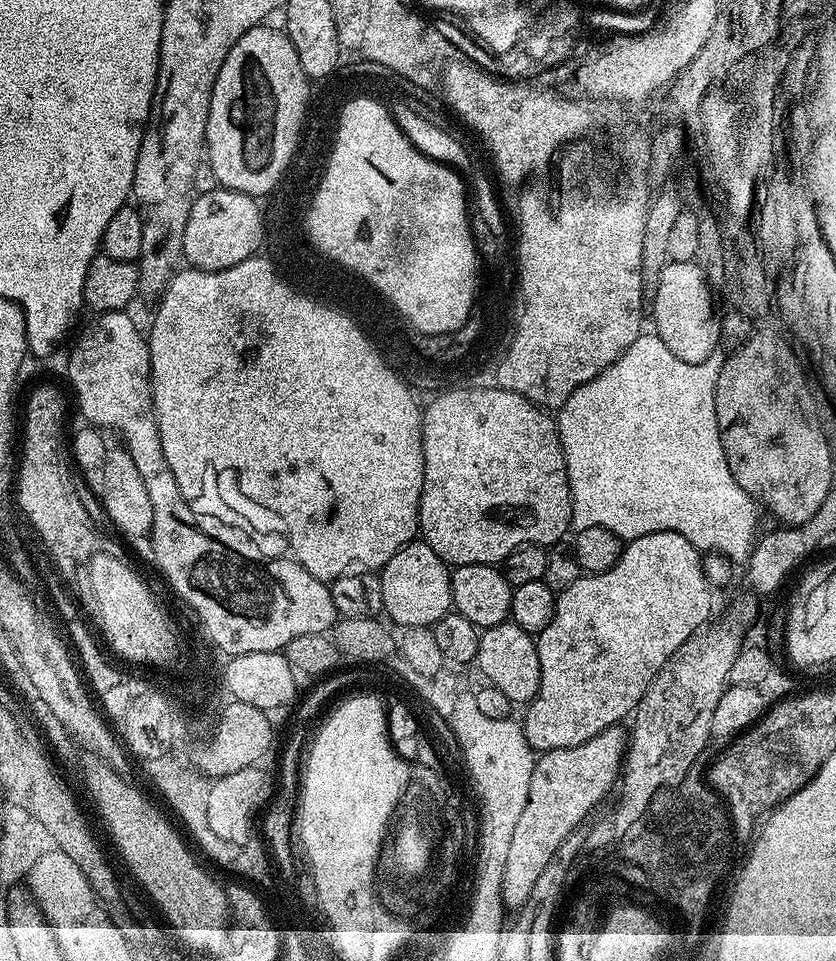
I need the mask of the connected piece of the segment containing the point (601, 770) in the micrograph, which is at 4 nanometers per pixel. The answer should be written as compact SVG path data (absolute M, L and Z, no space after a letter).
M620 726L607 728L590 742L582 742L582 746L550 750L536 756L530 794L518 818L518 826L514 826L510 851L506 853L506 870L502 874L505 909L523 908L530 898L530 890L534 890L542 870L546 870L546 862L554 858L558 846L581 827L580 823L603 802L604 795L617 787L626 753L626 732L622 729Z

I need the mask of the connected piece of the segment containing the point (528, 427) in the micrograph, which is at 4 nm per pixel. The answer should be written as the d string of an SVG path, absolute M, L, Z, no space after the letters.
M489 386L486 389L469 393L457 392L453 387L441 391L422 412L422 446L424 447L424 485L420 495L420 526L419 535L425 544L429 544L444 559L449 566L461 564L491 564L503 565L505 558L511 552L518 550L527 544L541 546L556 546L564 535L569 535L572 522L572 499L570 498L570 486L568 485L568 471L566 470L566 458L560 441L560 430L555 419L546 414L545 409L537 408L535 404L529 404L522 394L514 394L510 390L499 386Z

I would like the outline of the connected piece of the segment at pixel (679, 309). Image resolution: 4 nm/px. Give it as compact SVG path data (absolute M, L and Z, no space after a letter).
M669 262L655 277L656 293L652 296L654 334L666 342L674 358L697 364L706 362L720 344L719 319L712 320L712 288L704 269L696 262Z

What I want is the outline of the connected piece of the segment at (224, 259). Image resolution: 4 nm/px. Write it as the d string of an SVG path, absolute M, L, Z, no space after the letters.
M217 186L209 192L199 193L192 201L190 218L186 218L184 260L191 267L200 269L201 272L217 272L257 255L262 248L262 243L256 239L261 215L262 210L255 207L252 200L244 200L242 193L236 192L232 188Z

